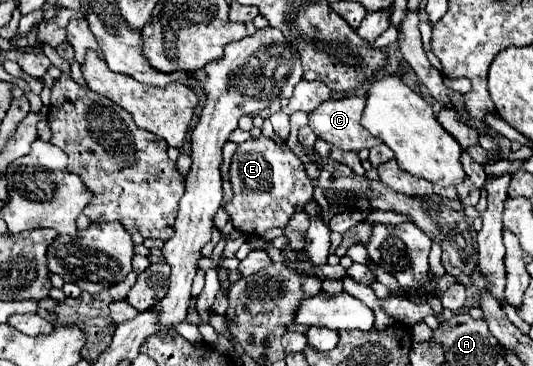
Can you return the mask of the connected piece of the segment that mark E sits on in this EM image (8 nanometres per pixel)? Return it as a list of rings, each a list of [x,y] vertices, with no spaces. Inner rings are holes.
[[[264,136],[248,140],[236,148],[230,178],[234,198],[226,204],[226,212],[234,228],[248,236],[262,236],[270,228],[284,228],[292,214],[304,210],[314,194],[312,180],[306,176],[302,162],[288,148],[280,148]]]

